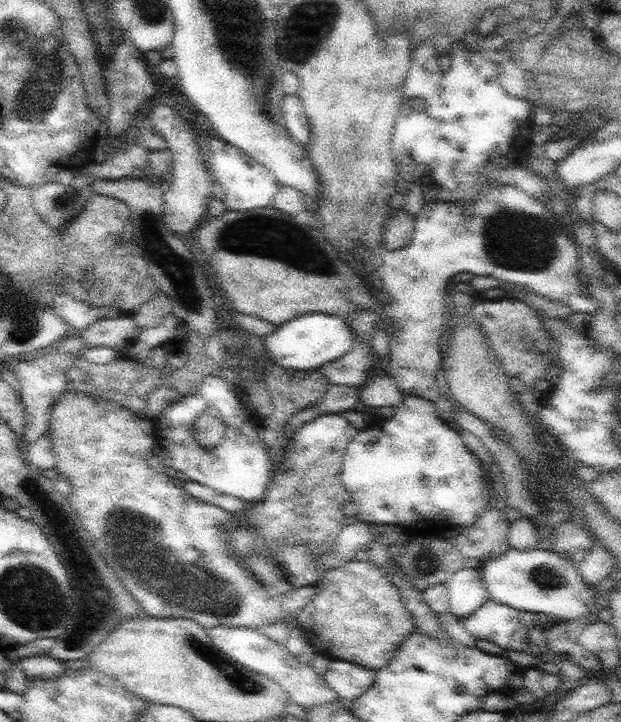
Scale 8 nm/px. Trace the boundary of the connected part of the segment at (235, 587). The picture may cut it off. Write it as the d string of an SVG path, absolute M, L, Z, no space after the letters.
M66 392L52 406L49 423L57 470L72 486L67 499L98 550L106 556L110 568L116 570L148 616L194 619L207 631L216 626L265 629L278 621L286 623L314 598L315 585L283 595L268 590L254 578L229 544L231 532L239 525L236 514L194 498L180 481L150 466L148 457L156 445L154 421L150 418L140 418L118 402Z

